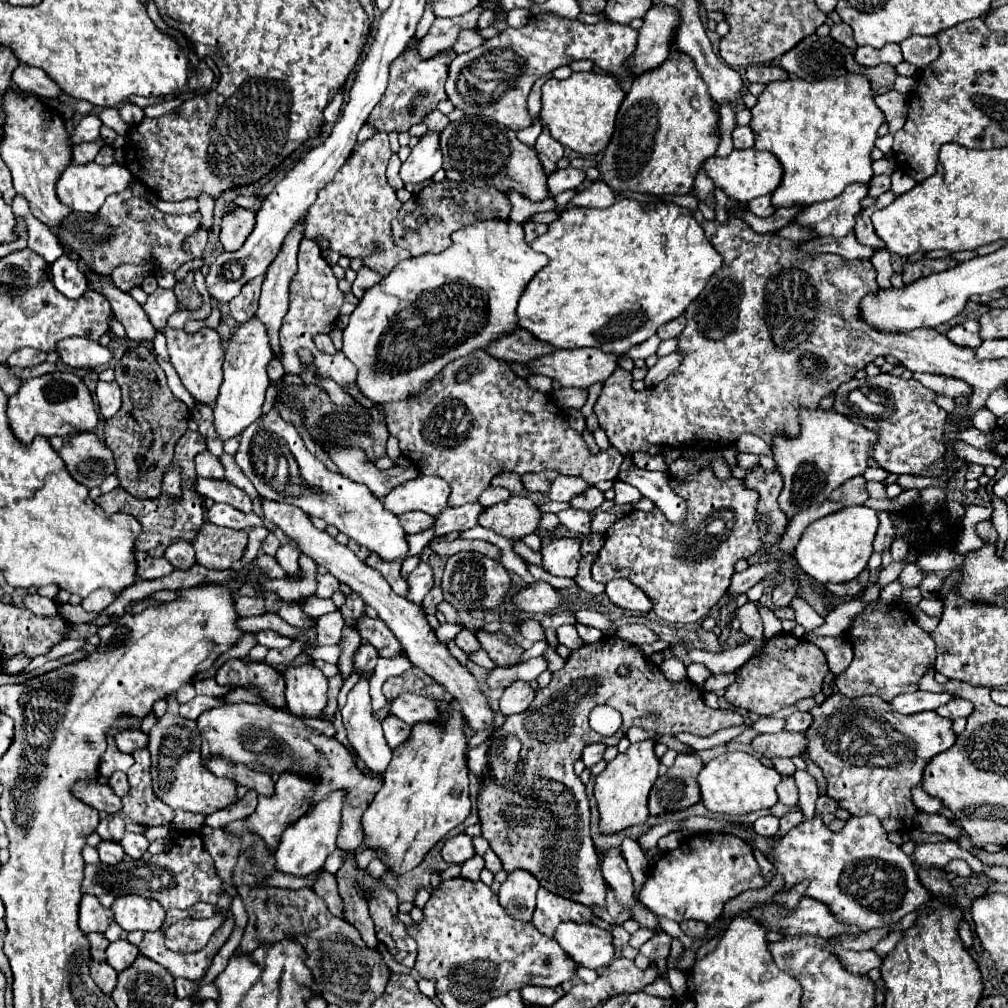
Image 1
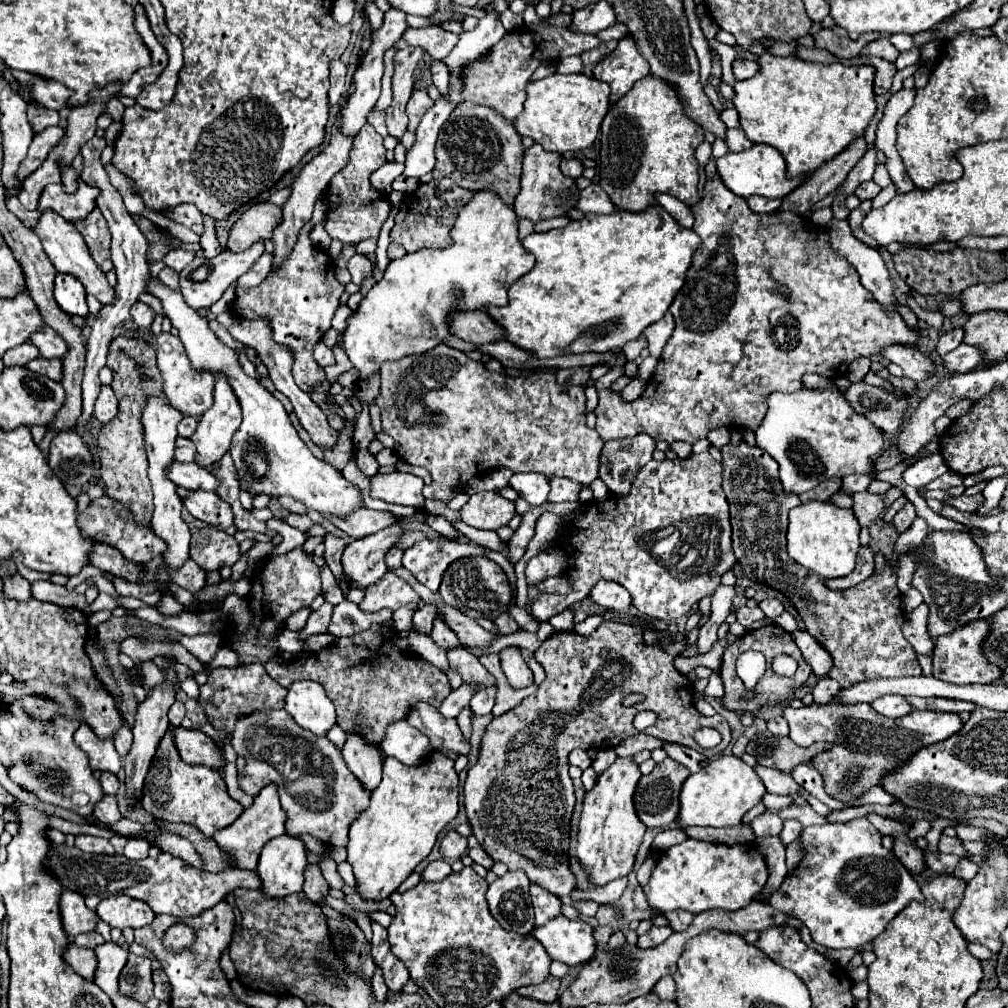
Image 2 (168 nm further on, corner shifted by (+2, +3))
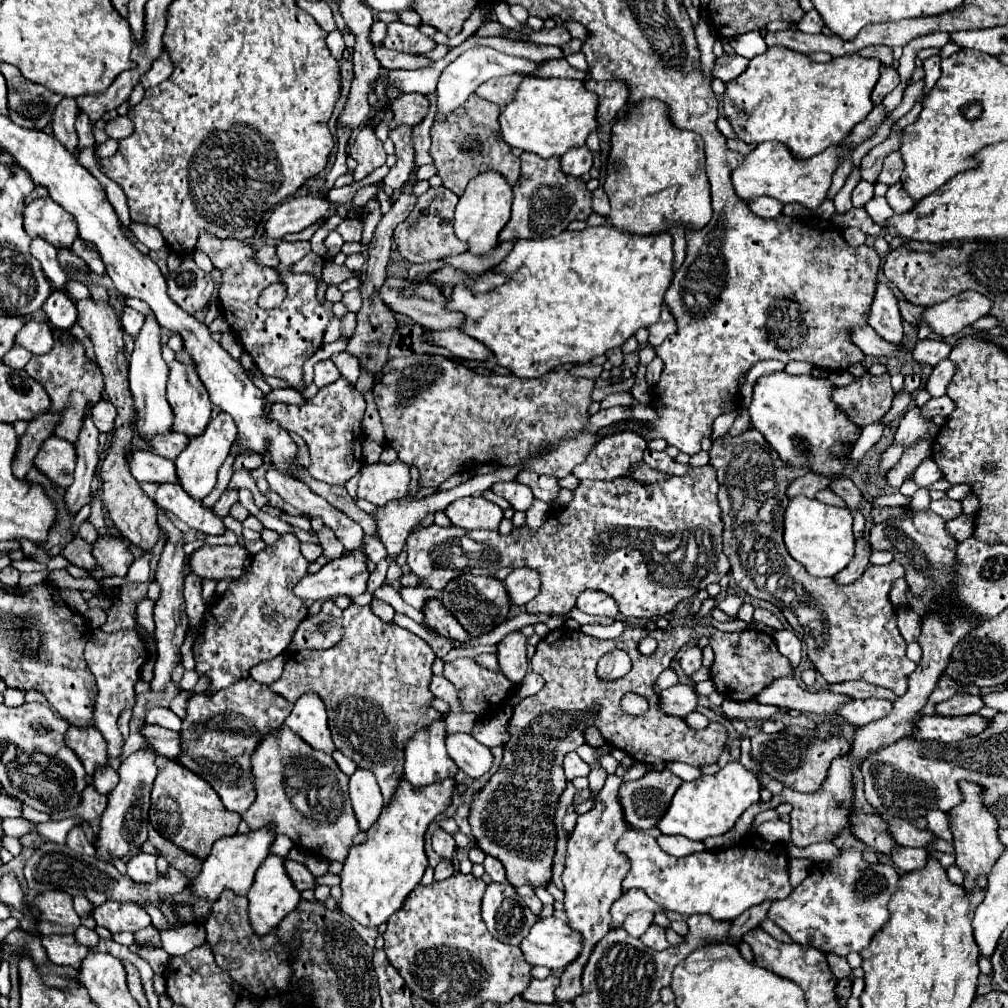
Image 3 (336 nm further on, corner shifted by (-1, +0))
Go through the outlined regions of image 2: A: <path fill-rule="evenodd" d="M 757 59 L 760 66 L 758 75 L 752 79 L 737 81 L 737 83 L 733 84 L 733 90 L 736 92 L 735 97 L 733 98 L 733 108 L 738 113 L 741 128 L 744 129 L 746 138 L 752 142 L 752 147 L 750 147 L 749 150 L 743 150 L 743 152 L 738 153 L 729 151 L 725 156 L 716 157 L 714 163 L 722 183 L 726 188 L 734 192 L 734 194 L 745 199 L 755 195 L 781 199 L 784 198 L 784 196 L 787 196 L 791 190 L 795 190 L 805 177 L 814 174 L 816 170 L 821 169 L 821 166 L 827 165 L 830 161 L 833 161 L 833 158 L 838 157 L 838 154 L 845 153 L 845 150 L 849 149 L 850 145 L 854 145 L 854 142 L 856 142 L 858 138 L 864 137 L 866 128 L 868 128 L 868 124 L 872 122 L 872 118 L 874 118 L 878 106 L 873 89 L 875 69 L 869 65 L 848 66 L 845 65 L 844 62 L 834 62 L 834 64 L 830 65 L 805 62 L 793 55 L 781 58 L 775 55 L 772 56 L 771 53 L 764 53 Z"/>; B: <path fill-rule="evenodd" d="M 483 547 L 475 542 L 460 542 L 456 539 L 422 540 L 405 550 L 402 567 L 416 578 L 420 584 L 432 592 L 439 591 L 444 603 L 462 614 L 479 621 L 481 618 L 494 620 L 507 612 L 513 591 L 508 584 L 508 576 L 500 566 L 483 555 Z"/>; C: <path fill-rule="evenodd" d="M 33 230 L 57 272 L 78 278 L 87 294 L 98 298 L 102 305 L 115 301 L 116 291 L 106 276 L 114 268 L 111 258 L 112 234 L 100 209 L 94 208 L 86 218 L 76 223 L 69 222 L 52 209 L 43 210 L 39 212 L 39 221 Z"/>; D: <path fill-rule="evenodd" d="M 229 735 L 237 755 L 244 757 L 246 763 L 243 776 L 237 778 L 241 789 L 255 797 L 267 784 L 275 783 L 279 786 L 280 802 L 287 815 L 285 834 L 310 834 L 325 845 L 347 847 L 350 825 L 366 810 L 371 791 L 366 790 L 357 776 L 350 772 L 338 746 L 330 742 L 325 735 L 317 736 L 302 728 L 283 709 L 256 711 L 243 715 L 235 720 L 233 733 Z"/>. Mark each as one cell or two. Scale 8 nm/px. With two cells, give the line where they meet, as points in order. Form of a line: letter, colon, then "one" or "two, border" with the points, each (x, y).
A: two, border (752, 145), (767, 143), (773, 146), (784, 160), (785, 174), (788, 177), (803, 178)
B: two, border (482, 555), (466, 555), (452, 561), (443, 571), (438, 587), (439, 590)
C: two, border (75, 223), (75, 227), (83, 238), (89, 254), (105, 273)
D: one

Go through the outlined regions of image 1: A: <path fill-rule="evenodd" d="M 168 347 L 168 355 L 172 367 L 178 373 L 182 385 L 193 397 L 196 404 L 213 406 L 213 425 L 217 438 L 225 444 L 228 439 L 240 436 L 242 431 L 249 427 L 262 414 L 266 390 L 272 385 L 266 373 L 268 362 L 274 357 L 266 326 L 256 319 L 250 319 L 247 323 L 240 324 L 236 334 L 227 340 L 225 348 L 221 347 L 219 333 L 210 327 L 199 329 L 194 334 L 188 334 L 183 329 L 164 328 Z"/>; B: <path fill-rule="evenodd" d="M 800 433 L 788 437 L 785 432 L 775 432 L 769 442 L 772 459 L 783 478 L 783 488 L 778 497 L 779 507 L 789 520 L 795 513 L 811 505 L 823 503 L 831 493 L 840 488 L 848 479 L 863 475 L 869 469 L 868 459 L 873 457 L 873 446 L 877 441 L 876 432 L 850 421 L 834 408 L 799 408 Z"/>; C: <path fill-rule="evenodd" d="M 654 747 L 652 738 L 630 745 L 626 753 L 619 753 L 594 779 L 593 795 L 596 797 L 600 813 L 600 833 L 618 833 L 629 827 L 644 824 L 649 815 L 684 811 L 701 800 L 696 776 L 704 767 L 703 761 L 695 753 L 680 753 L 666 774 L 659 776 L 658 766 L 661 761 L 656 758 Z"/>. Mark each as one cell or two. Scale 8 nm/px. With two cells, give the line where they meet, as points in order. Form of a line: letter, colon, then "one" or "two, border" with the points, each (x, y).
A: two, border (224, 348), (222, 379), (213, 405)
B: one
C: two, border (659, 776), (654, 781), (647, 797), (647, 811), (649, 814)

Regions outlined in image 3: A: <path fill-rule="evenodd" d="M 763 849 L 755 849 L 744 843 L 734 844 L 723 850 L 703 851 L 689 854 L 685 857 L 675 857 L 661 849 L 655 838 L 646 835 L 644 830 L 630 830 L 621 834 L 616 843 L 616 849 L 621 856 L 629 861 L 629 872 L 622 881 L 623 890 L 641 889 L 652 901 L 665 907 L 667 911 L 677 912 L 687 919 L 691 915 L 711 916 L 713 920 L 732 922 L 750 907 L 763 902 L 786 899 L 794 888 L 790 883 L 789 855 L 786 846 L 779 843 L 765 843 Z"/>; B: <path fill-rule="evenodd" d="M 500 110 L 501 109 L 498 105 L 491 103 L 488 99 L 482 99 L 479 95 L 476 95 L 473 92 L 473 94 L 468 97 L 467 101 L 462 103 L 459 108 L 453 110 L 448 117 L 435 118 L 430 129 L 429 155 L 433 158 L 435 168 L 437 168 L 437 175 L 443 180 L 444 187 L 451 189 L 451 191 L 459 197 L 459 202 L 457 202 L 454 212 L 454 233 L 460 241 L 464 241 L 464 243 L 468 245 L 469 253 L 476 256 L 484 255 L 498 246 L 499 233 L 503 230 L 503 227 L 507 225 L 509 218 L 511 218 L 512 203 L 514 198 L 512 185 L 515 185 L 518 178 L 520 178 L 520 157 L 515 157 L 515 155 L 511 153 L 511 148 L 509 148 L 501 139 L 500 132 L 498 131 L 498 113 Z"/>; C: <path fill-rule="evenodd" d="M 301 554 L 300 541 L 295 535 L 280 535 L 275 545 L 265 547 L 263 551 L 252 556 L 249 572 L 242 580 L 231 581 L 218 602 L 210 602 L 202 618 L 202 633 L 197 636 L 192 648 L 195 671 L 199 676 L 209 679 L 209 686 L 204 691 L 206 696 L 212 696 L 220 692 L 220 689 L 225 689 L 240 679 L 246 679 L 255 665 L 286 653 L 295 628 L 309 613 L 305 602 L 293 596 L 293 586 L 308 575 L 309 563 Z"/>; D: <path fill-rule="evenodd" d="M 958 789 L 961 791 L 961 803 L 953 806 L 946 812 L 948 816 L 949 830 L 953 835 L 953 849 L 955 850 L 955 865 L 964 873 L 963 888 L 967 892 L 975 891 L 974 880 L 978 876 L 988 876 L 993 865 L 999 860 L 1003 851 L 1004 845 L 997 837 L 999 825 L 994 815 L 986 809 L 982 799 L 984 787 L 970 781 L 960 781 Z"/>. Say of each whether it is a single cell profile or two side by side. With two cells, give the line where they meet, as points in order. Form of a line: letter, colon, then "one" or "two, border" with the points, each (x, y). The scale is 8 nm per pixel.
A: one
B: two, border (511, 186), (497, 170), (484, 170), (480, 171), (467, 184), (460, 197)
C: one
D: one

